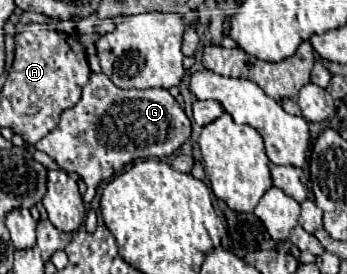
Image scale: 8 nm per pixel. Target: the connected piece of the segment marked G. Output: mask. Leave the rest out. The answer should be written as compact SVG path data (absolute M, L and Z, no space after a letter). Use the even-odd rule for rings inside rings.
M92 74L80 102L62 112L60 124L36 144L36 150L52 156L60 170L76 172L88 186L84 202L90 204L102 180L110 180L128 162L138 158L170 156L190 138L190 132L188 116L168 90L122 90L106 74ZM106 120L112 120L112 124Z

